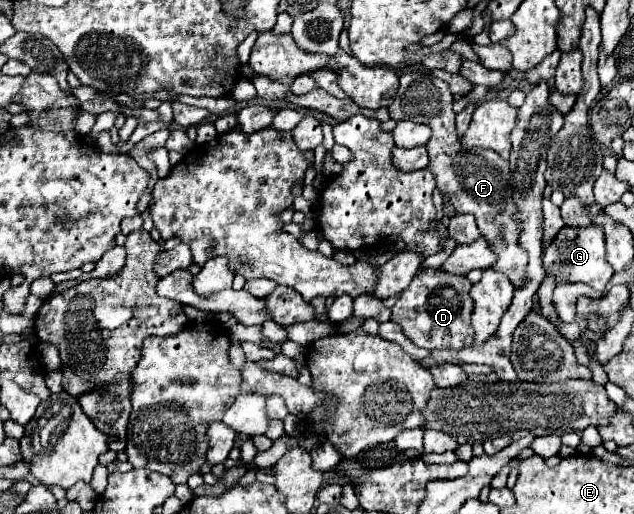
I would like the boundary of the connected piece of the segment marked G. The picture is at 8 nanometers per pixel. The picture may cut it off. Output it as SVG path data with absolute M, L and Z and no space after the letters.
M564 226L552 244L546 246L544 254L544 270L548 276L554 276L558 284L562 282L582 282L592 286L596 292L604 292L608 286L614 270L606 262L606 238L602 234L602 226L588 226L588 228L570 228Z

